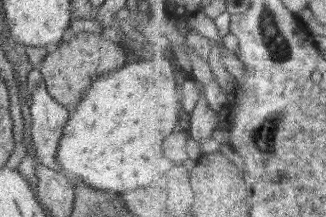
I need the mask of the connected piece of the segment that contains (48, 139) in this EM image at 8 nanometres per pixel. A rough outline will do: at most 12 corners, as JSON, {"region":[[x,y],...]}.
{"region":[[39,68],[26,83],[38,163],[63,173],[55,155],[70,111]]}

